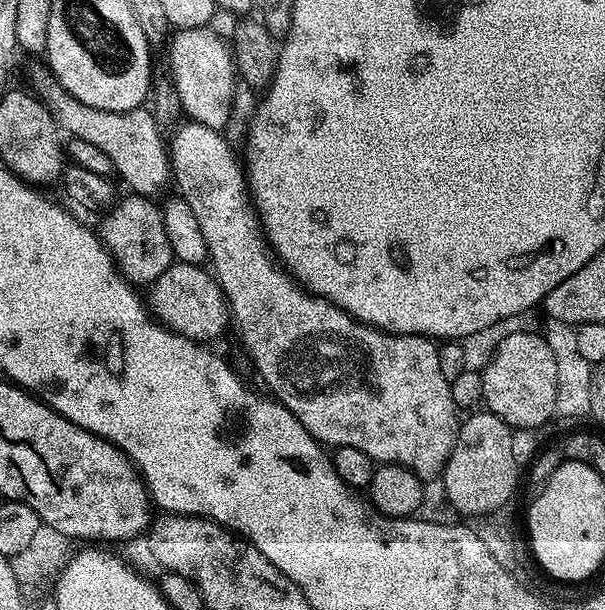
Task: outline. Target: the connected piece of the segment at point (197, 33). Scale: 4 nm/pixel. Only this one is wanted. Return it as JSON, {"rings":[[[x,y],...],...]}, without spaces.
{"rings":[[[211,26],[178,29],[171,40],[169,63],[182,111],[199,124],[223,130],[231,120],[237,73],[228,41],[226,44],[213,29]]]}

